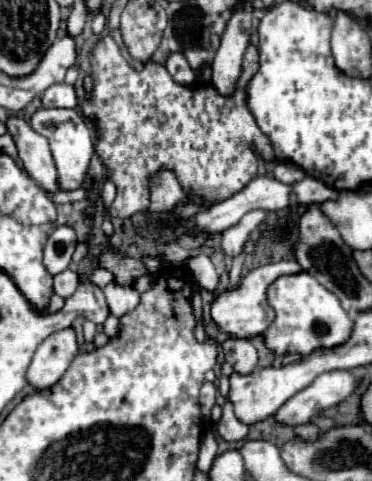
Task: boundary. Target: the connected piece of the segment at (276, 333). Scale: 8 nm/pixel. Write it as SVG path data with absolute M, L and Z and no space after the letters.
M309 273L283 275L267 289L267 299L277 315L271 327L263 333L265 345L275 353L309 355L315 349L331 349L343 345L353 331L353 319L343 311L339 299L319 285Z

